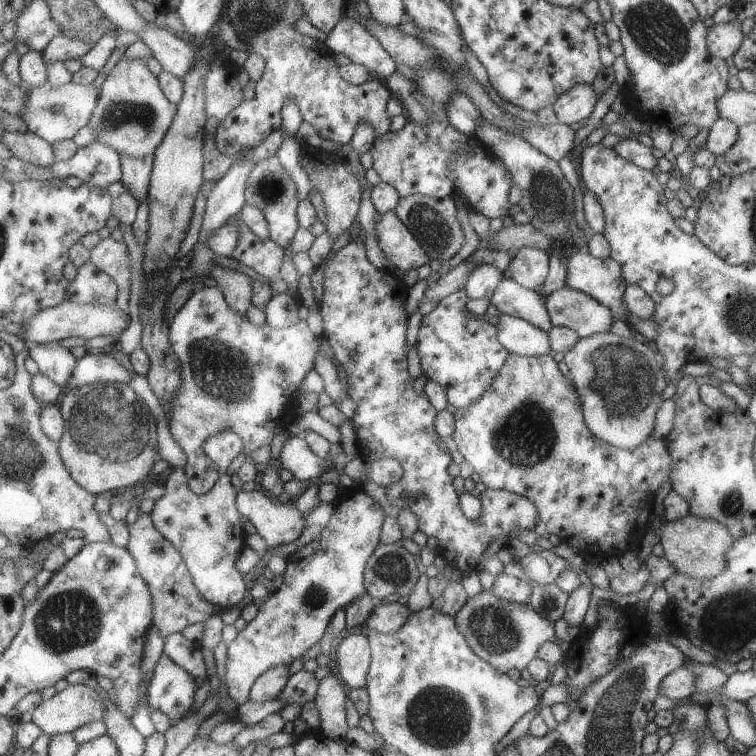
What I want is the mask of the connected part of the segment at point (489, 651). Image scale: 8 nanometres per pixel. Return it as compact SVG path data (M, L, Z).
M491 590L469 593L466 604L458 611L455 621L468 646L480 657L502 673L511 668L521 671L537 657L544 642L554 642L554 622L544 618L527 603L513 603Z

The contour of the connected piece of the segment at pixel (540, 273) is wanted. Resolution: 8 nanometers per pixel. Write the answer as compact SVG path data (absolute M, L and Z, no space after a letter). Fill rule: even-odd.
M519 248L509 267L514 282L540 291L549 273L548 253L540 248Z

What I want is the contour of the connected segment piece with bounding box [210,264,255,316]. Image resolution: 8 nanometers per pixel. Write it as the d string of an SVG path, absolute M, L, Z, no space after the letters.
M220 264L212 270L210 277L218 282L232 308L236 308L241 316L246 316L252 304L254 305L254 278Z

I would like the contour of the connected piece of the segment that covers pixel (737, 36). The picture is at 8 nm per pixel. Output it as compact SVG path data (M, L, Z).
M738 19L714 24L706 37L708 52L716 58L730 58L742 44L743 38L742 22Z

